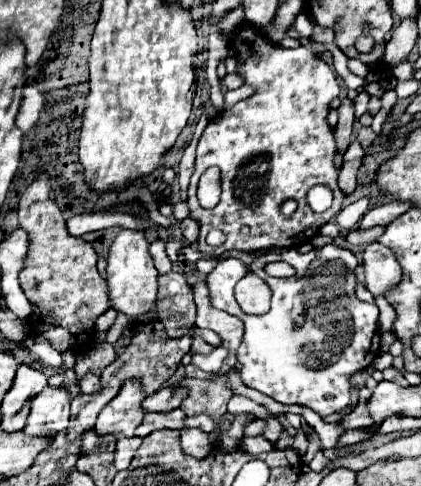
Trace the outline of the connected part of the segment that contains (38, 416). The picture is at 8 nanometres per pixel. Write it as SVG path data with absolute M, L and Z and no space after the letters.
M46 387L32 401L28 423L24 427L26 435L32 437L54 437L68 429L70 419L70 395L66 389Z

